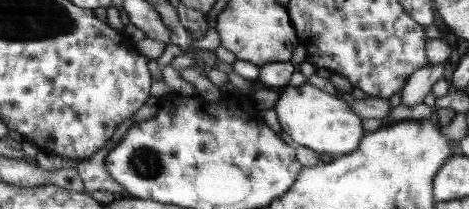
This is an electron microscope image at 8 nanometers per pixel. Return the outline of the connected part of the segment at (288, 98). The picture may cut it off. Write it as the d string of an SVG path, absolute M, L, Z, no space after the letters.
M305 83L298 87L288 85L279 93L273 108L285 131L295 145L301 145L316 153L333 156L356 151L365 136L361 116L357 115L345 100Z

